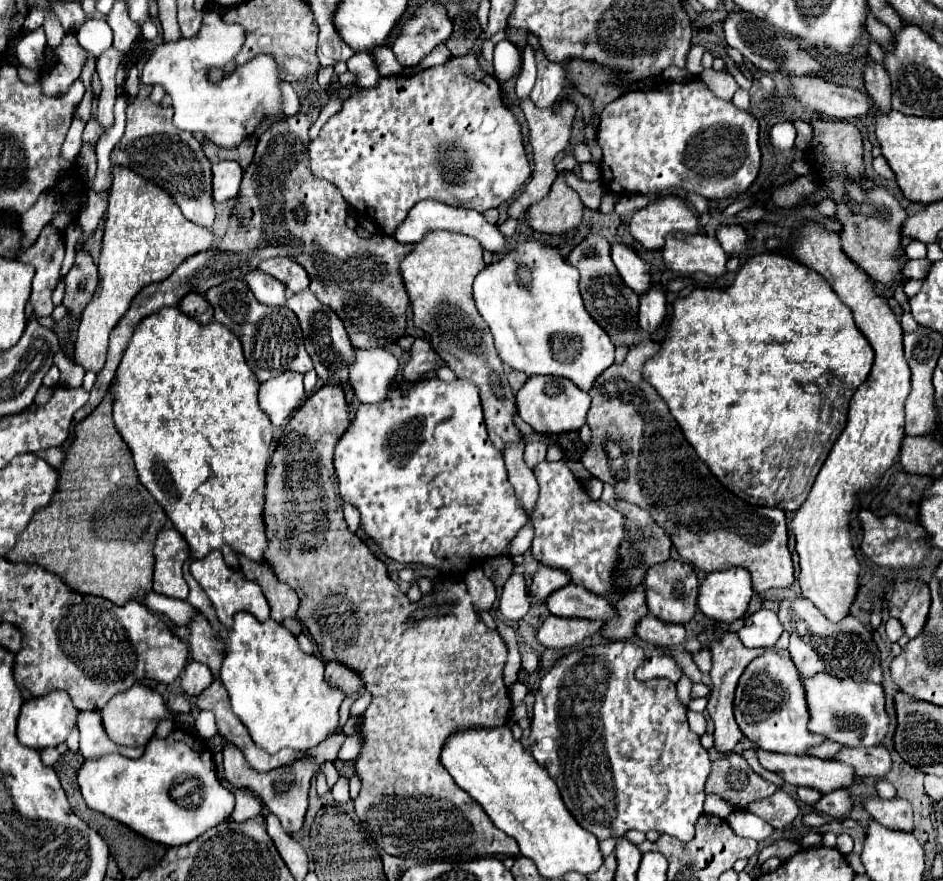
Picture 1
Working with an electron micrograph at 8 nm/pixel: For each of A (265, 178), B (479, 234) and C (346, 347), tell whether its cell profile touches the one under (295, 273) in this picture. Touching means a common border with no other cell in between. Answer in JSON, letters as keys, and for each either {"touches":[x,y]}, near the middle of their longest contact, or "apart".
{"A":{"touches":[293,260]},"B":"apart","C":{"touches":[300,290]}}

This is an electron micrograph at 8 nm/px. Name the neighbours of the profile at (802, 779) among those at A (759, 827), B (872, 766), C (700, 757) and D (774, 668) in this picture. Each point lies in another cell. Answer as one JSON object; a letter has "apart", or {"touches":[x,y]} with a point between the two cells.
{"A":"apart","B":{"touches":[850,765]},"C":"apart","D":{"touches":[782,752]}}

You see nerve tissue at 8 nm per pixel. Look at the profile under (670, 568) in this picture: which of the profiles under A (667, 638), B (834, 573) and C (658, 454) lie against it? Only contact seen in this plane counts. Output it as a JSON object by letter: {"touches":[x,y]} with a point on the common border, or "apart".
{"A":{"touches":[664,620]},"B":"apart","C":{"touches":[689,562]}}

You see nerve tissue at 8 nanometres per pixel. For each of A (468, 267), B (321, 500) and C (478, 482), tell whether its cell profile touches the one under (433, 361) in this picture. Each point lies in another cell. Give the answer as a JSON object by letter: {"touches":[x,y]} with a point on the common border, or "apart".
{"A":{"touches":[434,350]},"B":"apart","C":{"touches":[423,377]}}

